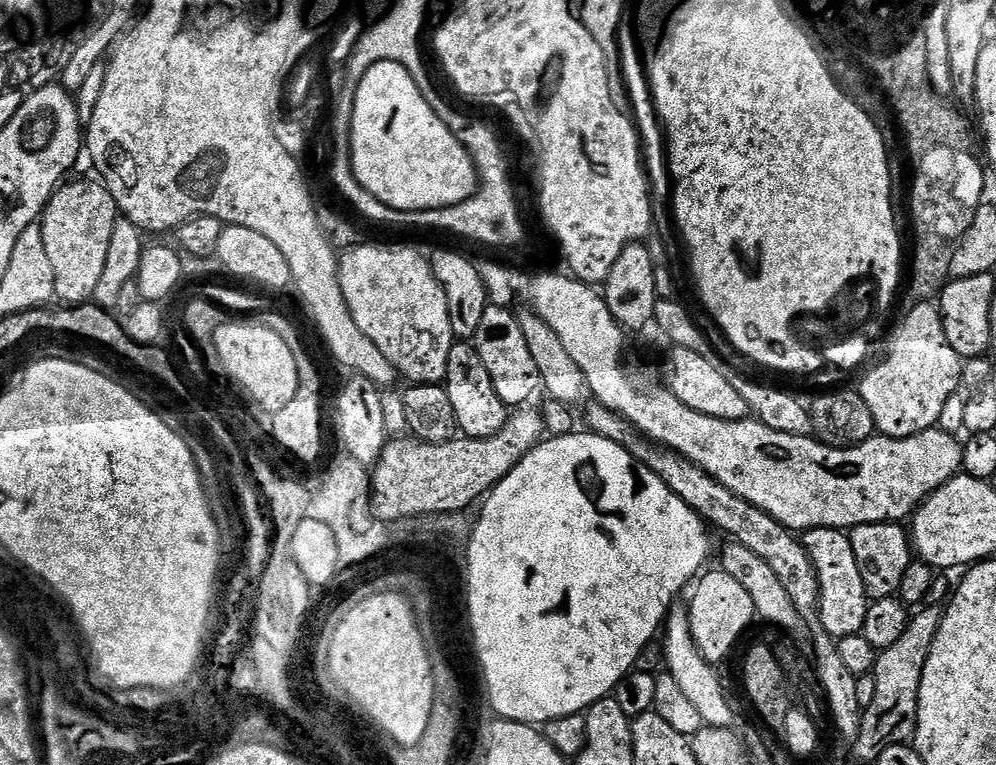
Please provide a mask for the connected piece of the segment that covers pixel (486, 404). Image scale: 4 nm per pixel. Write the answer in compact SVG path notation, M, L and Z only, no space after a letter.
M456 342L450 350L446 387L450 394L450 403L454 406L457 429L465 437L481 440L498 434L498 430L502 430L507 423L509 405L498 398L498 390L494 390L494 382L490 382L490 370L486 370L486 362L482 362L475 343Z

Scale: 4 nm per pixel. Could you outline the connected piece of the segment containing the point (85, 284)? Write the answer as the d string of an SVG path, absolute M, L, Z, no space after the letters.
M99 179L71 180L61 183L53 192L39 225L42 242L46 242L46 254L54 265L55 299L75 306L91 301L96 295L98 281L106 267L110 233L114 231L118 209L111 190Z

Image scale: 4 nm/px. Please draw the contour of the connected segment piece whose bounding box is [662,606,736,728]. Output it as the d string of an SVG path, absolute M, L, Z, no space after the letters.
M681 606L673 607L666 617L666 623L662 628L662 640L664 636L664 660L668 663L667 675L682 686L686 698L702 714L705 725L709 728L732 728L735 725L736 712L732 709L730 701L724 697L724 688L720 685L720 676L717 669L705 658L702 650L698 648L692 633L689 609Z

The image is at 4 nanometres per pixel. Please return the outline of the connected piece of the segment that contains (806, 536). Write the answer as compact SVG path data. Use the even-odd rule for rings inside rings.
M810 528L803 533L802 543L816 567L820 579L820 624L833 638L858 636L864 631L870 597L854 558L851 539L838 528Z

